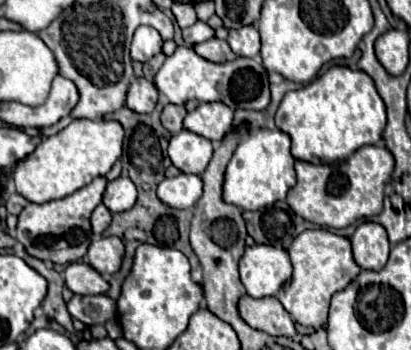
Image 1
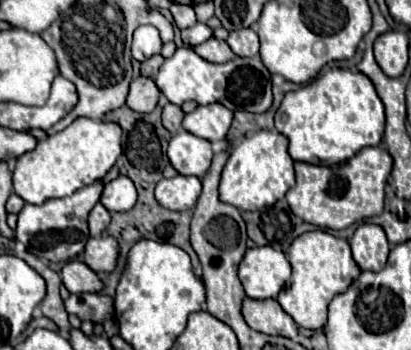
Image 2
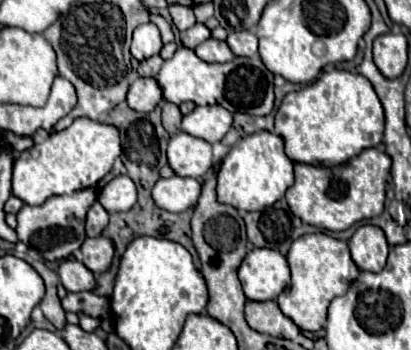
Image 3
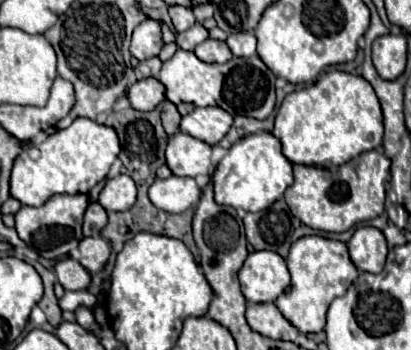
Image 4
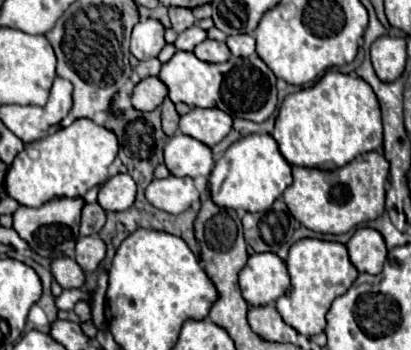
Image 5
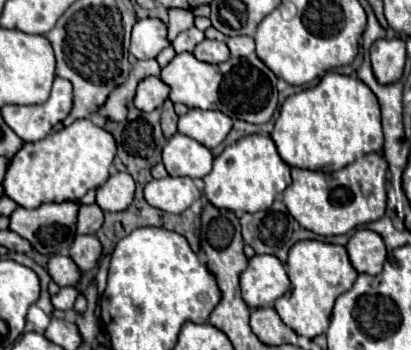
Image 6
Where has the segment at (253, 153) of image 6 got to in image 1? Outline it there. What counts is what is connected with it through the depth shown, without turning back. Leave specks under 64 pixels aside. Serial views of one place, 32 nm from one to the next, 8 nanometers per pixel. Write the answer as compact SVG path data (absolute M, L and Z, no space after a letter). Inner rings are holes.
M256 130L244 136L224 172L222 196L224 202L240 210L260 210L286 198L286 192L296 184L294 158L290 154L290 138L280 130Z

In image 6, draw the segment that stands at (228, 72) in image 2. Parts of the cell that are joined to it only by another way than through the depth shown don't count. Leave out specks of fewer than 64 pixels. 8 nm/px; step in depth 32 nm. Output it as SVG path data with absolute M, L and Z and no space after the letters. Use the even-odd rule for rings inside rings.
M178 54L166 68L162 68L160 78L170 86L172 102L182 102L188 108L220 110L230 118L244 120L250 124L266 124L278 106L278 90L276 90L278 78L258 58L254 62L248 58L230 58L228 62L222 62L222 64L206 64L206 62L196 60L194 54Z

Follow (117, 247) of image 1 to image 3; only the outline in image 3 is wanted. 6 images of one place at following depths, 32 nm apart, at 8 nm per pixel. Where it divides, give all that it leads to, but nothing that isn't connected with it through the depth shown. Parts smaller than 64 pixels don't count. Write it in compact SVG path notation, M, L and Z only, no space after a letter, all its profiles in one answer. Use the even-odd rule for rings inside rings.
M96 236L96 238L86 238L84 244L80 246L82 252L82 264L92 270L94 274L100 274L110 268L112 256L114 256L114 244L106 236Z

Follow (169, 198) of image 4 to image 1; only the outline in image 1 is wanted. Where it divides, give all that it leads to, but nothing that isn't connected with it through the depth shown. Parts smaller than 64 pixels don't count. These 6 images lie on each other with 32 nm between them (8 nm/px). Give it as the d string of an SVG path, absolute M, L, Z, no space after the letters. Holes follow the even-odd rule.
M180 174L176 178L164 178L158 188L156 196L162 204L168 204L170 208L184 210L194 208L198 198L202 196L202 180L196 174Z

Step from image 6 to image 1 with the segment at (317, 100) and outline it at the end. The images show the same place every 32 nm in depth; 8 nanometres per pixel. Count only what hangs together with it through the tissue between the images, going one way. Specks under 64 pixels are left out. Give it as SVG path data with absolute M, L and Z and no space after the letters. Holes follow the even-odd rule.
M332 66L308 86L288 92L276 112L276 128L290 136L292 156L312 164L334 164L346 160L362 146L378 144L384 126L386 106L372 78L346 66Z

